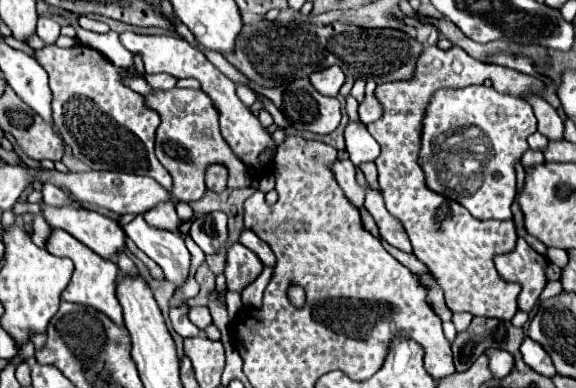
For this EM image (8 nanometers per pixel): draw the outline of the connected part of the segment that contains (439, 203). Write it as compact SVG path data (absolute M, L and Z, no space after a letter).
M423 47L411 79L377 85L375 97L383 107L383 115L379 121L369 123L367 129L381 145L381 155L375 159L375 165L379 171L379 185L385 205L389 213L403 223L417 259L429 267L431 275L443 287L447 307L451 311L467 311L471 315L509 321L519 309L517 295L521 293L521 285L503 281L495 269L493 257L515 249L517 233L513 221L475 219L463 205L429 191L425 185L425 175L417 165L423 111L433 93L441 87L457 89L483 83L487 79L493 81L497 91L513 93L505 67L477 61L457 47L451 47L449 51L441 51L439 47Z

